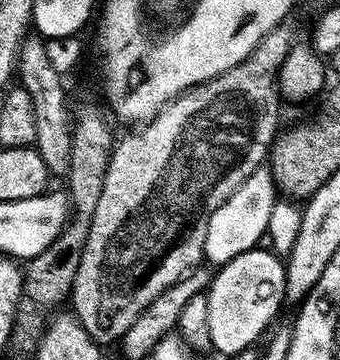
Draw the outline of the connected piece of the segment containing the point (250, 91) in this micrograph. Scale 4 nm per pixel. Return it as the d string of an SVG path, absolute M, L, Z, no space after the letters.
M283 24L272 28L262 37L262 43L253 50L247 58L240 64L236 64L228 72L224 72L220 77L213 78L207 82L201 82L199 86L194 86L191 90L185 90L183 94L173 98L170 103L156 117L151 118L149 122L139 125L131 134L126 134L117 139L114 151L108 164L108 172L104 176L104 188L100 192L100 200L96 200L96 212L90 221L88 228L88 244L84 244L84 257L80 259L80 269L76 271L76 280L74 286L70 289L69 305L72 307L72 313L78 317L84 332L93 342L107 344L106 342L117 343L136 324L136 316L164 292L172 284L176 284L181 278L185 278L195 266L203 265L204 262L204 236L208 236L208 220L212 220L212 212L252 176L267 161L270 153L270 147L274 145L275 138L280 133L278 126L278 102L280 103L280 91L278 88L278 73L288 56L288 52L294 46L296 35L289 30L289 25Z

